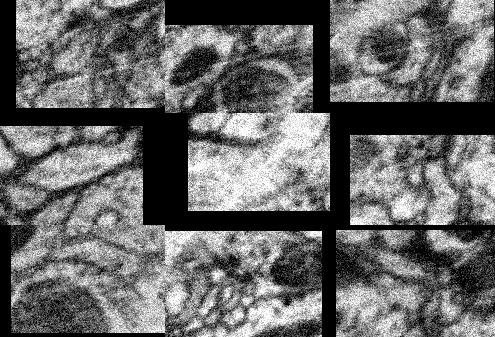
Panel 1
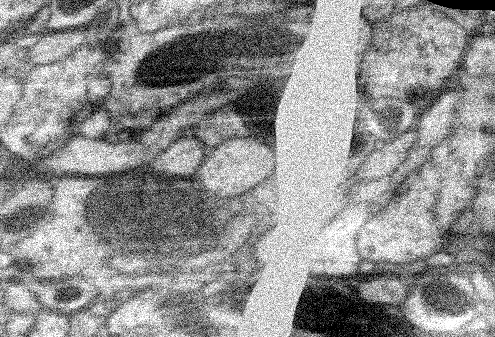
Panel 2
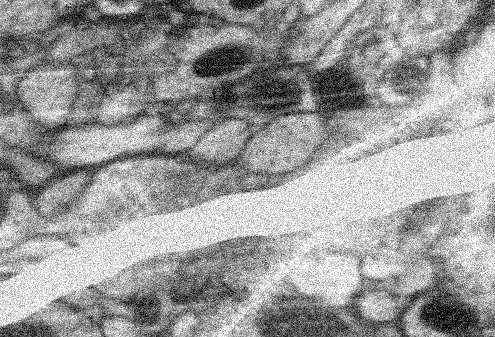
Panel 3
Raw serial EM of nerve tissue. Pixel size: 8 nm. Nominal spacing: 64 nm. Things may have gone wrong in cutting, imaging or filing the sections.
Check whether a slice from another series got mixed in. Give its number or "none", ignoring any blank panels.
none

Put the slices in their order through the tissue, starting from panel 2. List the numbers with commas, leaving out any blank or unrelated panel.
2, 3, 1

